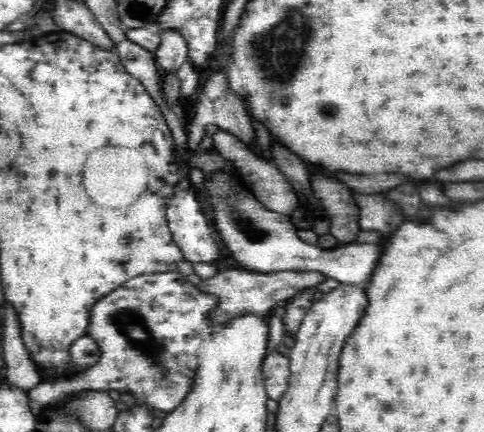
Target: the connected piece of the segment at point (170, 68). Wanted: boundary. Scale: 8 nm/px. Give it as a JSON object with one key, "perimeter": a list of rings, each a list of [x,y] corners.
{"perimeter":[[[172,29],[161,34],[161,43],[154,51],[156,63],[162,75],[178,73],[179,67],[188,61],[188,47],[185,38]]]}

